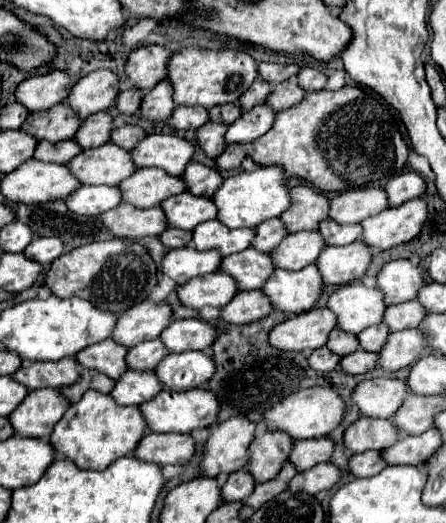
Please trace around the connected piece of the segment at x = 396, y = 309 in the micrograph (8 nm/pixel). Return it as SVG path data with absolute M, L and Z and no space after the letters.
M410 300L406 304L394 304L386 308L384 324L390 326L394 332L406 330L406 328L418 328L418 324L424 320L428 312L418 300Z

